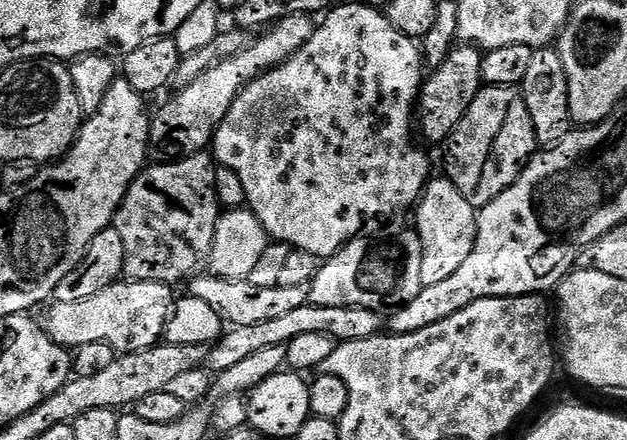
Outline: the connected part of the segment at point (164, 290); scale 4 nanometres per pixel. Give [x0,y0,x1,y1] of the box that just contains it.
[42,280,174,354]

